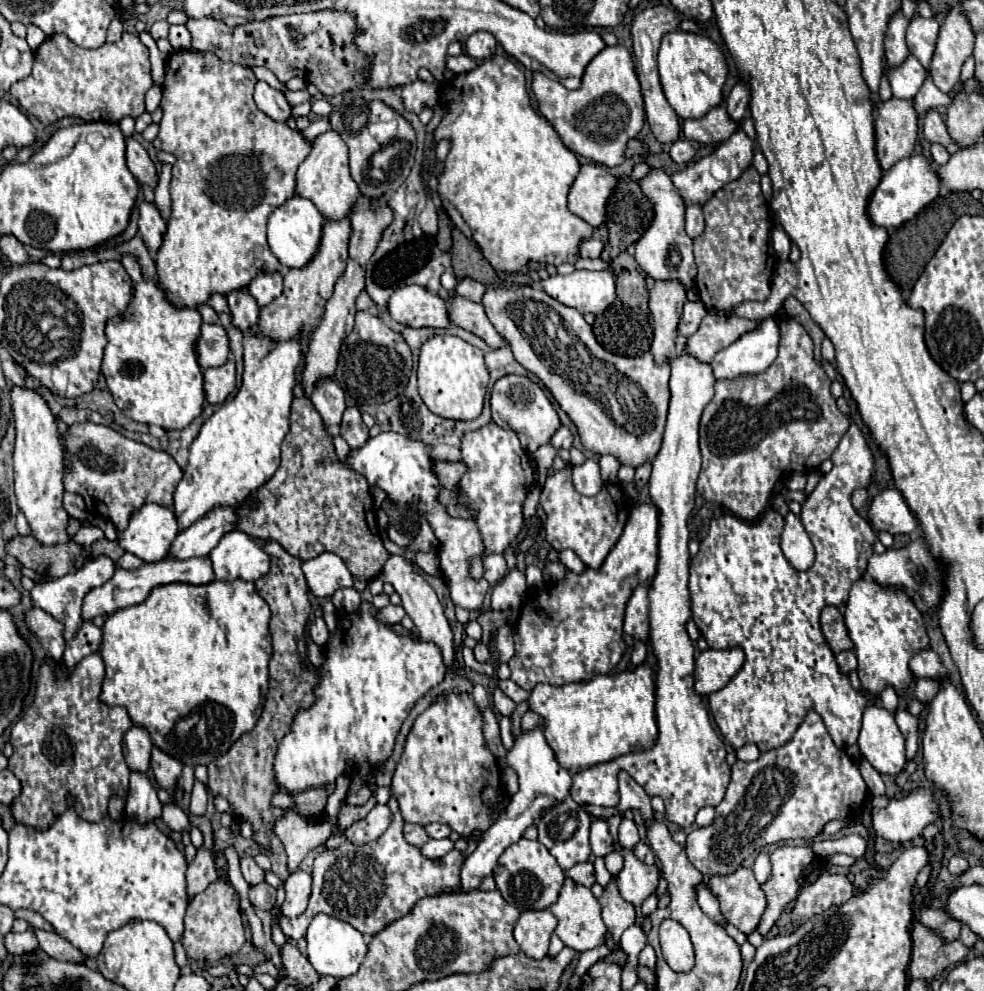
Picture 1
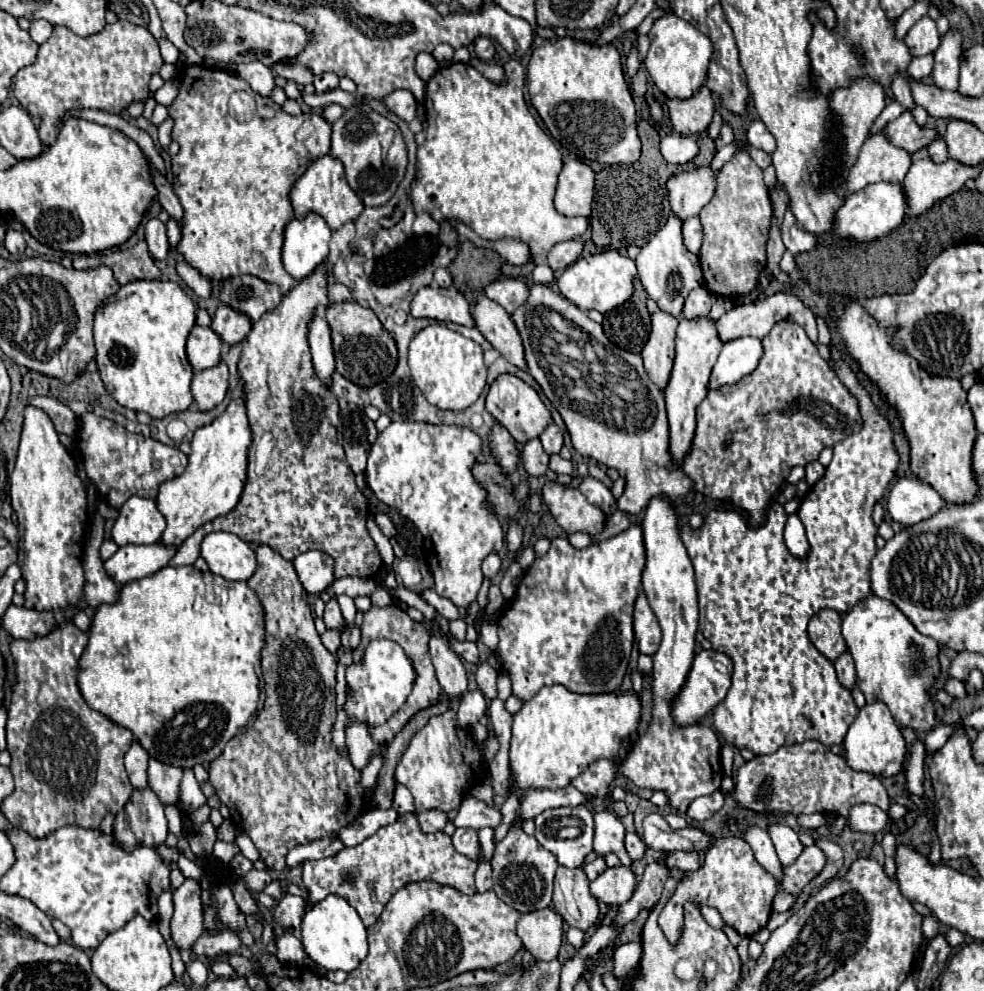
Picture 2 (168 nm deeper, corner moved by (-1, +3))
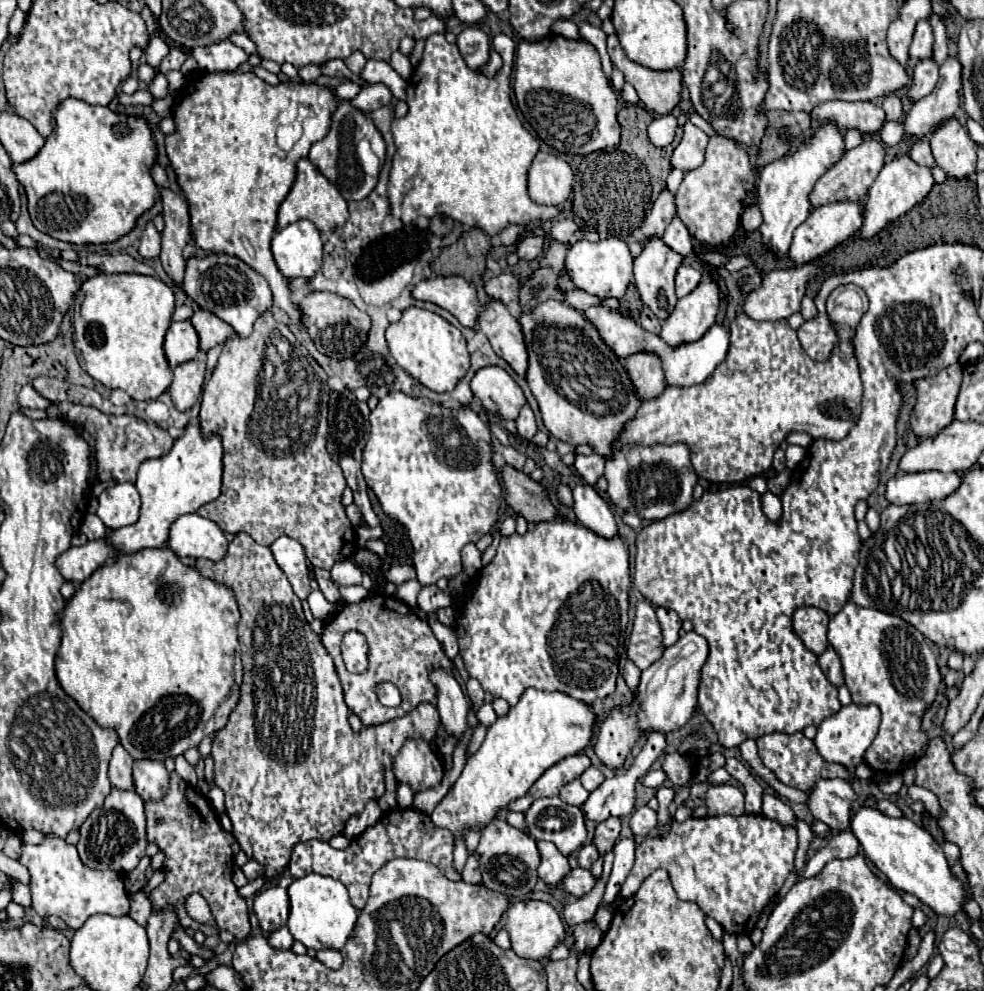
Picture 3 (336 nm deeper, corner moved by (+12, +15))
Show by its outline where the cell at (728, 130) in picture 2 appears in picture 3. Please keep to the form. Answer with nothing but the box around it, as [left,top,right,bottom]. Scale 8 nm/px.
[672,121,708,171]

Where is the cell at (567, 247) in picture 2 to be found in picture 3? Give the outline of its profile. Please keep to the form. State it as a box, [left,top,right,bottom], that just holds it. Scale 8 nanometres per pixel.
[516,235,544,261]

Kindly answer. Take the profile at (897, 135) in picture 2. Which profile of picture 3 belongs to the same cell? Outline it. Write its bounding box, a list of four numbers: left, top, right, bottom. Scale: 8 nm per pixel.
[812,101,886,133]

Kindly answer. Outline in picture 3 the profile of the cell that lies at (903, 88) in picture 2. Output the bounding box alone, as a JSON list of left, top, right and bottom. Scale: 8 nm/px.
[882,95,904,121]

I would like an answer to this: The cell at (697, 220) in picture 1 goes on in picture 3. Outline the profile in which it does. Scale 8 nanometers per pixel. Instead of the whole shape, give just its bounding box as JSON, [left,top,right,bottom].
[662,217,694,257]

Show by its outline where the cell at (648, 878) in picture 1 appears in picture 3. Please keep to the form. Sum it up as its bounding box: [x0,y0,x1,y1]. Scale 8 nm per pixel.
[562,867,596,897]

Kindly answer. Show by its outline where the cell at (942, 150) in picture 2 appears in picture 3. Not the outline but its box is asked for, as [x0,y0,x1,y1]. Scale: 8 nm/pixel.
[910,139,934,167]

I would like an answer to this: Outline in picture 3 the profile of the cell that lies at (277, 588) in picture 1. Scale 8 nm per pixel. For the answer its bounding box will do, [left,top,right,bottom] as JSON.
[196,533,440,881]

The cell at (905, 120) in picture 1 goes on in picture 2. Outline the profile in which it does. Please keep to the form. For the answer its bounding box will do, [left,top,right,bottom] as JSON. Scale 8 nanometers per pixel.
[847,129,911,193]

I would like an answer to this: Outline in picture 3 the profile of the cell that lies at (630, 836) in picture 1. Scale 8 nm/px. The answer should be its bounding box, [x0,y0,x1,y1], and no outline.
[580,767,604,791]

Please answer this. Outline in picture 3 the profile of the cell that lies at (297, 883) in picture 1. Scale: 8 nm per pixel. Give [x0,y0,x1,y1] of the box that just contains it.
[254,885,288,933]

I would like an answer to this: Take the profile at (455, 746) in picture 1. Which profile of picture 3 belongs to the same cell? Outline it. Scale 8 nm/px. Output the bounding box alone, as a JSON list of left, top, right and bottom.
[394,739,444,791]

